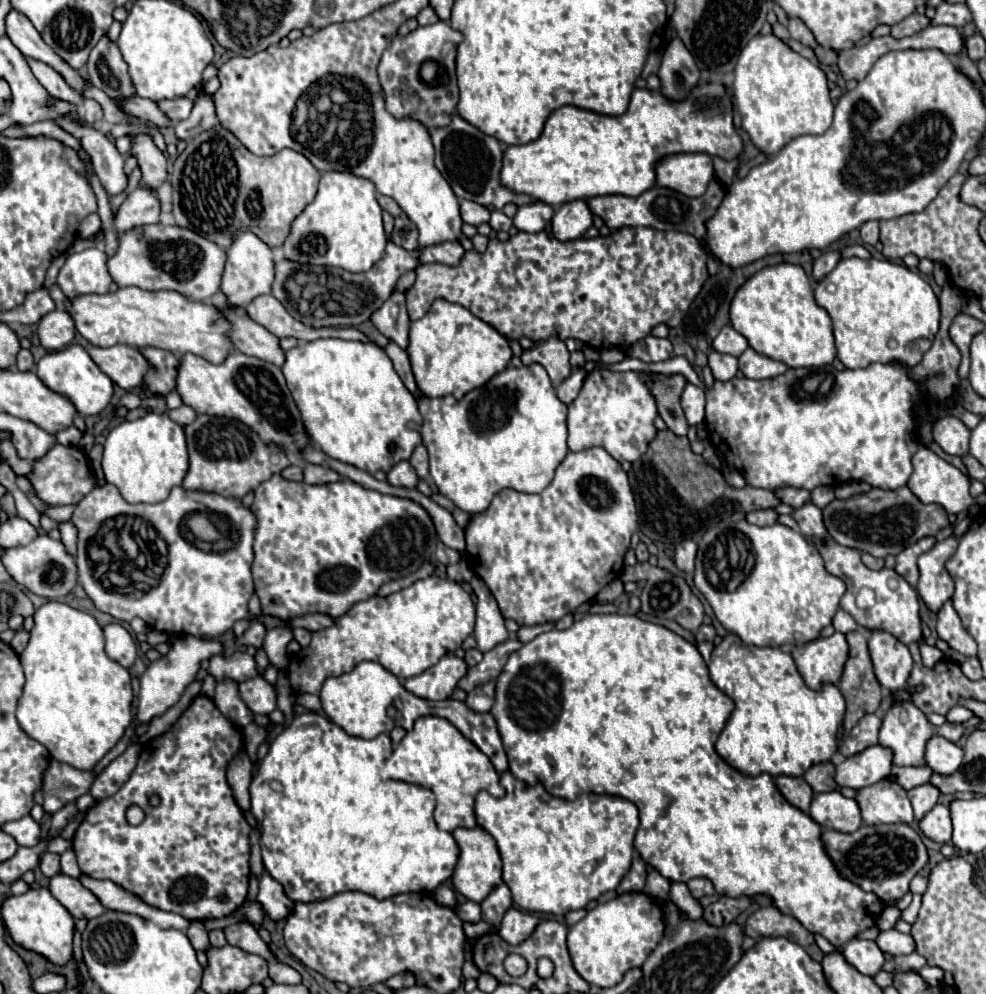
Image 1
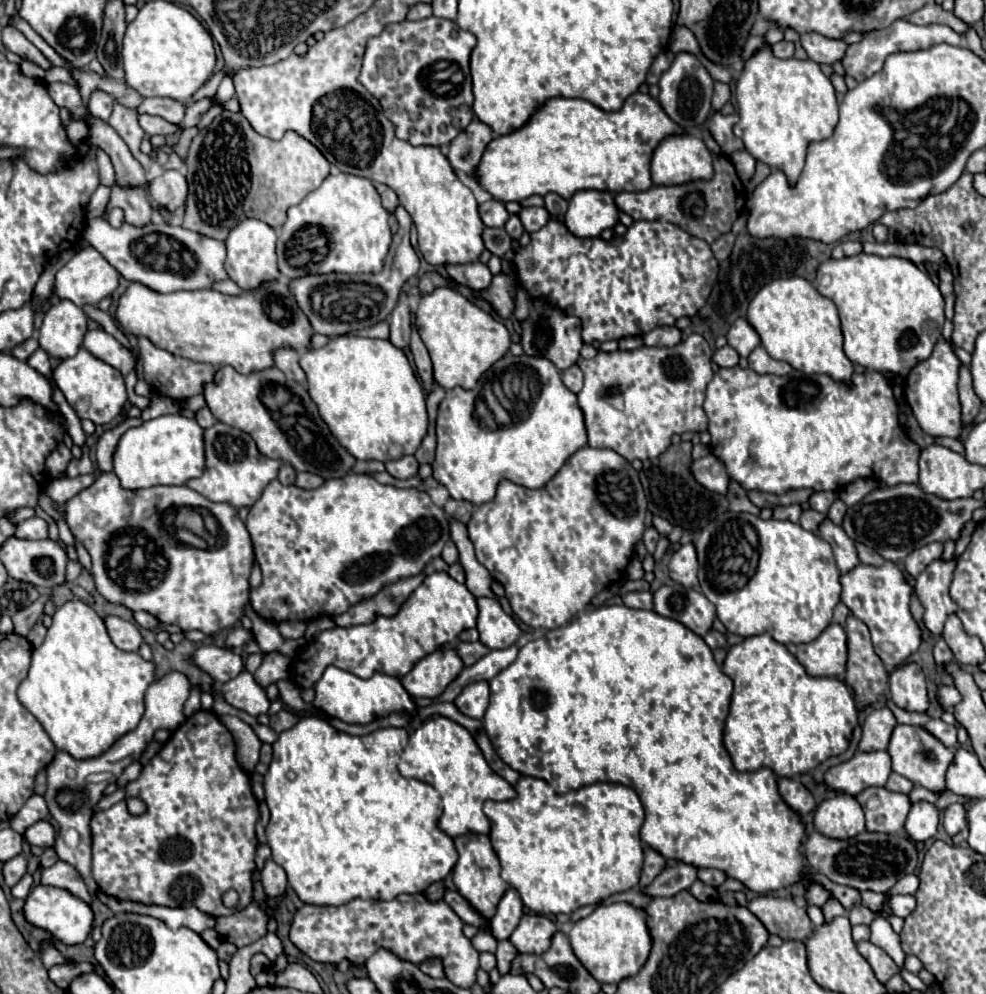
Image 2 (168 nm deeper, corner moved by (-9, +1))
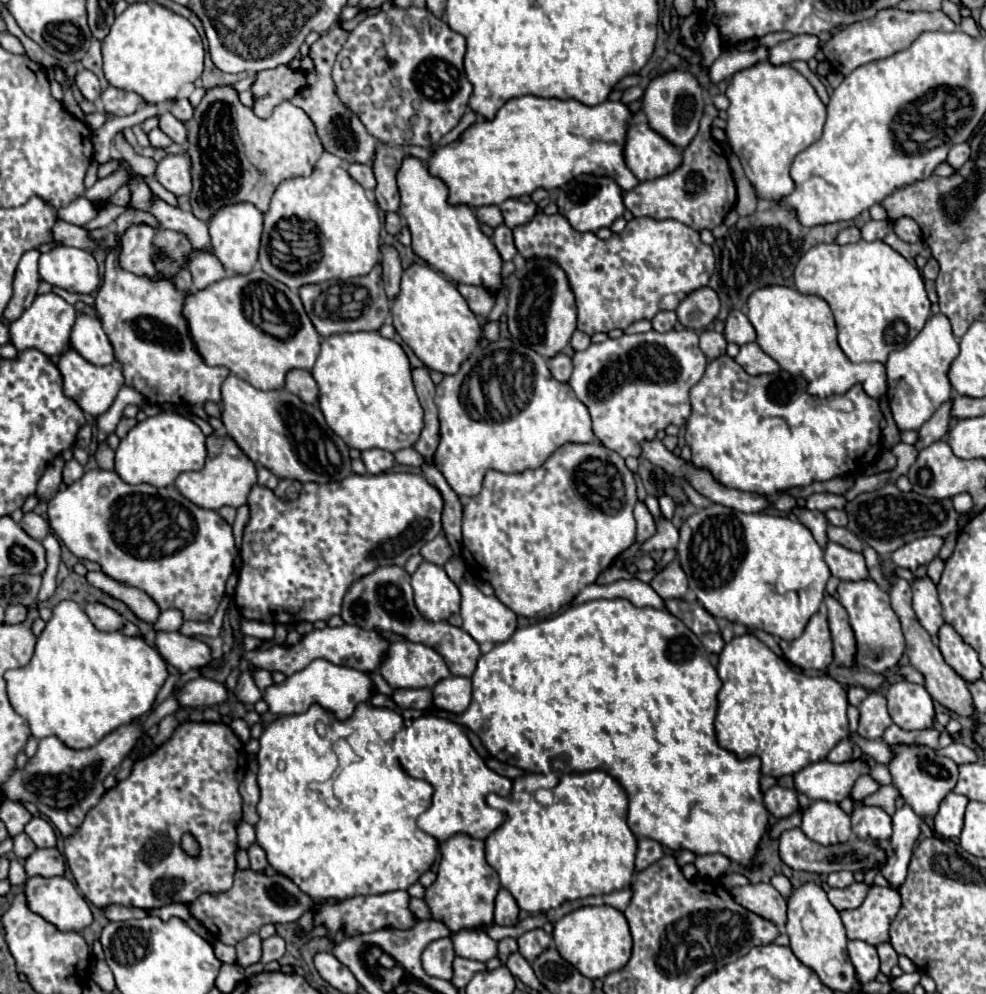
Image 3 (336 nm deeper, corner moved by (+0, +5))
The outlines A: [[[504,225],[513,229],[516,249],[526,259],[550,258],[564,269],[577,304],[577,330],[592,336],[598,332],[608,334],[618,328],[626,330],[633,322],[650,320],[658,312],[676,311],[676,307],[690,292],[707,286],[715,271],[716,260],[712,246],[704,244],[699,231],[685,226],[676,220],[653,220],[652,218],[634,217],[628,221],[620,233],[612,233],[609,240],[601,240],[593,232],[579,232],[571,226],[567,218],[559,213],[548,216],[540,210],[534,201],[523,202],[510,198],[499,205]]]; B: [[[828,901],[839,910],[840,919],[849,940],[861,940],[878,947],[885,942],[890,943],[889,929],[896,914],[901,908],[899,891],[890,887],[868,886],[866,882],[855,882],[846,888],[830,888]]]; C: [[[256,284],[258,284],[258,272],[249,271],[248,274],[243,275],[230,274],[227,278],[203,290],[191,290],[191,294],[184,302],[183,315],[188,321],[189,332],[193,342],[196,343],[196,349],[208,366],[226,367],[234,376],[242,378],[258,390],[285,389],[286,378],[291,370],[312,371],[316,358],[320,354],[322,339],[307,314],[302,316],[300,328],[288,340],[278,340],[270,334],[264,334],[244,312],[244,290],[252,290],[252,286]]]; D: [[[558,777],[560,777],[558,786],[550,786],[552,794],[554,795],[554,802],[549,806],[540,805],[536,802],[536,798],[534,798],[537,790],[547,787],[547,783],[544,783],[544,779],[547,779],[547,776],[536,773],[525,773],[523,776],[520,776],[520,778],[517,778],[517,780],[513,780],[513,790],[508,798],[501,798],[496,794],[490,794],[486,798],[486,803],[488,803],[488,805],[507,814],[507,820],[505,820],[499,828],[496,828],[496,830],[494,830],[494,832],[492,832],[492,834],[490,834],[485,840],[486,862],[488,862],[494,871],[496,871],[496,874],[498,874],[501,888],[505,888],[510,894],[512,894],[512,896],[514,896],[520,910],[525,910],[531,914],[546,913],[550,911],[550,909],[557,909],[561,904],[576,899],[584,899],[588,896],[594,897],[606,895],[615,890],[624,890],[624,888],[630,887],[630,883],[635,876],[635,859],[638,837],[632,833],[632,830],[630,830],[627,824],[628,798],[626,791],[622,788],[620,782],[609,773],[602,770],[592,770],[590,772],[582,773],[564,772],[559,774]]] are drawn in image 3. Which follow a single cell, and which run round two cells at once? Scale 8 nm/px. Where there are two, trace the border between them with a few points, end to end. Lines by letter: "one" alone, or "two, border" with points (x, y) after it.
A: two, border (539, 209), (530, 221), (512, 228)
B: two, border (871, 887), (859, 905), (839, 911)
C: one
D: one

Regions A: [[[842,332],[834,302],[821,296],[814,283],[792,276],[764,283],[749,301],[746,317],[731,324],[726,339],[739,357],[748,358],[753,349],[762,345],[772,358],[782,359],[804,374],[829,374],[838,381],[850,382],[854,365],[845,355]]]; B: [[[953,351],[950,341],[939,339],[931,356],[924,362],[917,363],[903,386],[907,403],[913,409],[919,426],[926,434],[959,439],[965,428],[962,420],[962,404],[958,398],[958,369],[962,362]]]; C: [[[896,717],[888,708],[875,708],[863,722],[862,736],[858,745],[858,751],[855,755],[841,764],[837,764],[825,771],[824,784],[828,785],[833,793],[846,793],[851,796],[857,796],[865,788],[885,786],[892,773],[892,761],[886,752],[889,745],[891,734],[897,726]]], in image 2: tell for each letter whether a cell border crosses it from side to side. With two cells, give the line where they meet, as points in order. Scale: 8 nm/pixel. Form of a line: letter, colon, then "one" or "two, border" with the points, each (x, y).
A: two, border (746, 317), (748, 323), (758, 335), (760, 344)
B: one
C: two, border (858, 751), (872, 750), (885, 751)

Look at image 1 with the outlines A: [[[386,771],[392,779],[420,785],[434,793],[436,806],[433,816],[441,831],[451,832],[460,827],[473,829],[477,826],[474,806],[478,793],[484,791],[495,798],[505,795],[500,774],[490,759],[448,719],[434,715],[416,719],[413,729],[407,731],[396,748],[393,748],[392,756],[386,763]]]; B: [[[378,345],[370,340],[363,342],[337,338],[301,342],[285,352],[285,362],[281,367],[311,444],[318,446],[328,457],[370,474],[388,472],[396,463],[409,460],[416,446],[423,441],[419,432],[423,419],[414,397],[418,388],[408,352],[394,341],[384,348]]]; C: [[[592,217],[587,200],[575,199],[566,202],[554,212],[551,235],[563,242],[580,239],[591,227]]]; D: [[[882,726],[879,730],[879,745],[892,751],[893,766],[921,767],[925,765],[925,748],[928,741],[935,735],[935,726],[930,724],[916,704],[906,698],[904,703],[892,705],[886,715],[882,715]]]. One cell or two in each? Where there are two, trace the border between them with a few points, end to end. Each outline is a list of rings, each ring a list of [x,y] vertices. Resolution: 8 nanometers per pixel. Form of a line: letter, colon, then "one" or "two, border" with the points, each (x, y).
A: one
B: two, border (383, 348), (391, 361), (393, 369), (403, 384), (413, 394)
C: one
D: one

